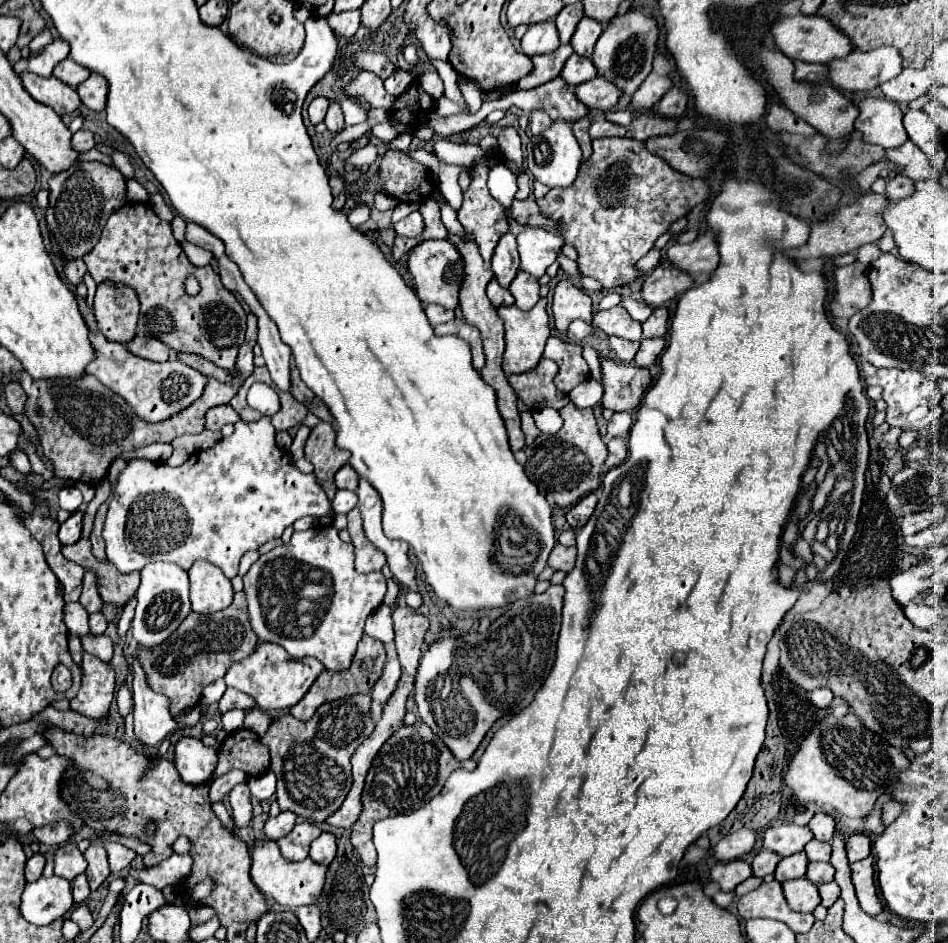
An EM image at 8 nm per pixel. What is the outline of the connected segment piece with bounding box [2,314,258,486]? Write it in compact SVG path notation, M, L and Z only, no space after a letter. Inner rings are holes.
M248 314L246 340L239 348L236 368L232 372L232 382L224 384L210 378L204 388L204 394L192 406L188 406L188 410L182 410L180 414L166 418L166 422L144 422L142 418L136 418L136 412L124 402L124 398L108 390L94 376L82 376L78 380L64 380L64 378L34 380L28 376L28 372L18 372L18 374L8 374L2 380L4 382L16 380L22 384L28 396L26 416L38 430L38 440L42 444L44 456L54 466L56 478L70 478L74 482L82 480L86 484L98 486L100 480L106 476L110 462L118 454L152 442L170 442L180 434L200 434L204 430L206 410L212 406L228 404L236 396L236 390L242 386L244 378L252 374L254 370L252 346L256 344L256 334L258 334L256 316Z

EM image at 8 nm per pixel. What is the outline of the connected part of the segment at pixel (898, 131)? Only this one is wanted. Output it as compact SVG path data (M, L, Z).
M864 96L860 102L854 102L854 106L858 108L854 128L860 132L862 142L890 150L898 148L908 140L908 134L902 126L904 112L896 102L886 98Z

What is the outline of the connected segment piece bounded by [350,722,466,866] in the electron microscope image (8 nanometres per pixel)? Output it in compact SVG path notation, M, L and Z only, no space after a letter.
M418 722L414 726L402 726L386 740L376 758L376 766L370 768L366 776L362 790L362 814L352 826L350 834L350 842L366 866L376 864L372 826L382 818L410 814L416 808L424 806L442 790L452 770L460 766L466 766L466 762L458 762L448 750L448 746L444 746L444 742L440 742L440 738L436 738L436 734L432 734L432 730L424 722Z

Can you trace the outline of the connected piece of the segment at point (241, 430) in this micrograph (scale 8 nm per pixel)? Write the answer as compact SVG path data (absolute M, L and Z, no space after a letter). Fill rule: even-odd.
M260 418L256 422L236 422L234 424L234 432L228 436L228 438L222 438L220 442L216 442L212 448L208 450L200 450L200 452L194 452L182 466L178 468L172 468L164 462L150 462L150 460L128 460L124 470L118 474L118 482L114 486L114 496L110 500L110 506L108 506L108 514L106 514L106 522L104 522L104 530L102 530L102 538L106 542L106 556L108 560L124 574L130 574L130 572L140 572L148 562L158 562L158 560L166 560L166 562L174 562L178 564L180 568L188 570L196 560L208 560L212 564L216 564L228 578L234 578L238 574L238 562L240 558L248 552L248 550L258 550L262 544L266 544L268 540L274 540L274 538L280 538L282 532L292 526L298 518L304 518L304 516L312 516L312 518L322 518L322 516L328 516L332 512L330 508L330 500L326 498L322 486L318 484L316 476L314 474L304 474L296 468L294 460L290 458L290 454L286 454L284 450L280 450L274 442L274 426L270 424L268 418Z

